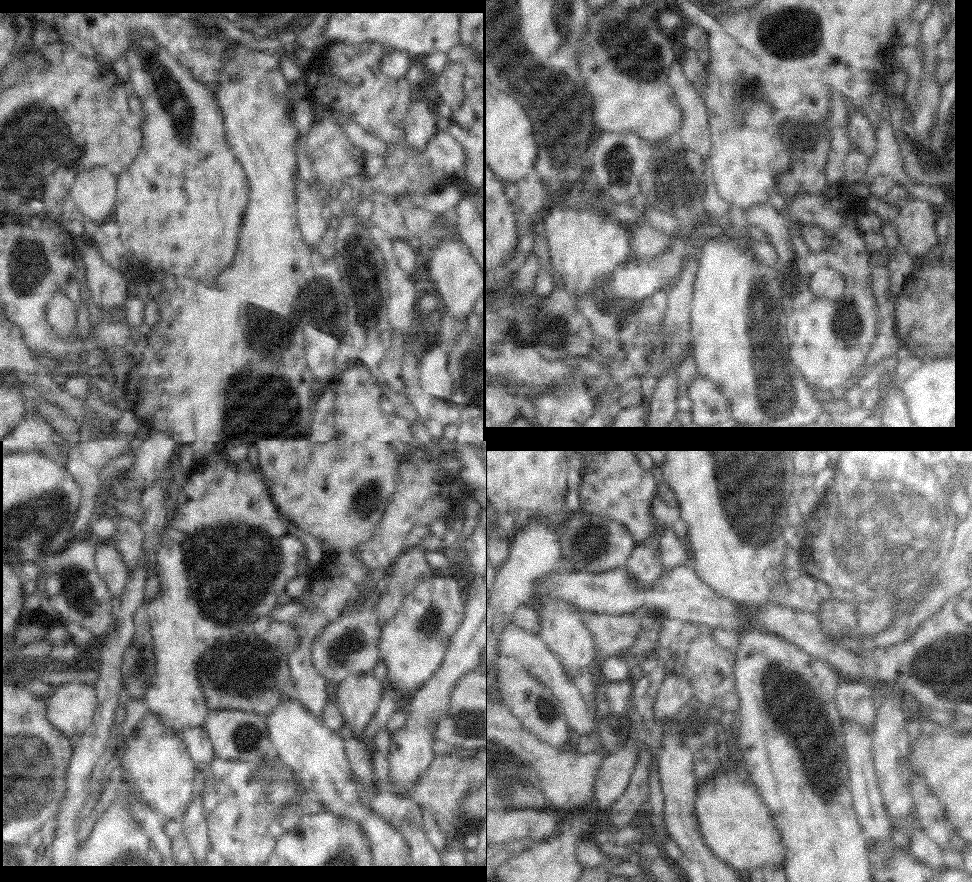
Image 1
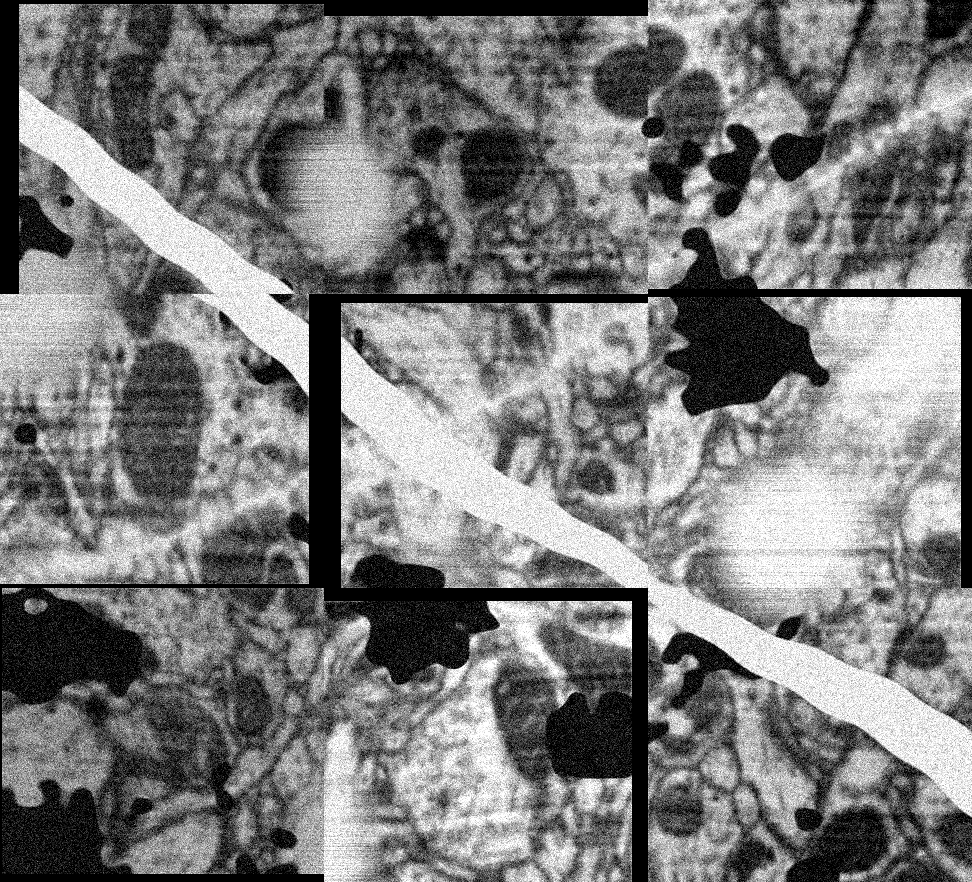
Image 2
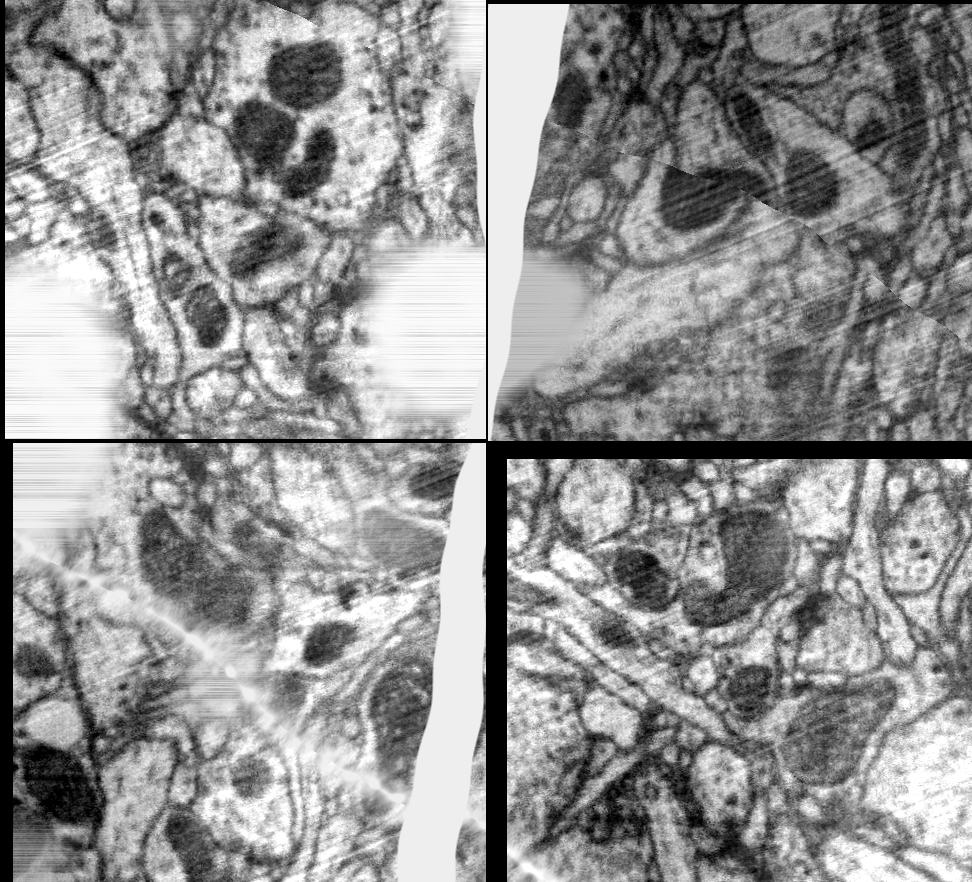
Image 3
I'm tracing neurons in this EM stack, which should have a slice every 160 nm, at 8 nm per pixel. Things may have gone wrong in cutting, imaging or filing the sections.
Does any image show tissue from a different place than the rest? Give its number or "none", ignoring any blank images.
none

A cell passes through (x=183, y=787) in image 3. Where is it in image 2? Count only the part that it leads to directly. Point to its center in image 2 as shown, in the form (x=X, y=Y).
(x=748, y=808)

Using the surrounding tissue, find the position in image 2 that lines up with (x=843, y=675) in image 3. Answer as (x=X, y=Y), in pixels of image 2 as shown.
(x=164, y=667)

